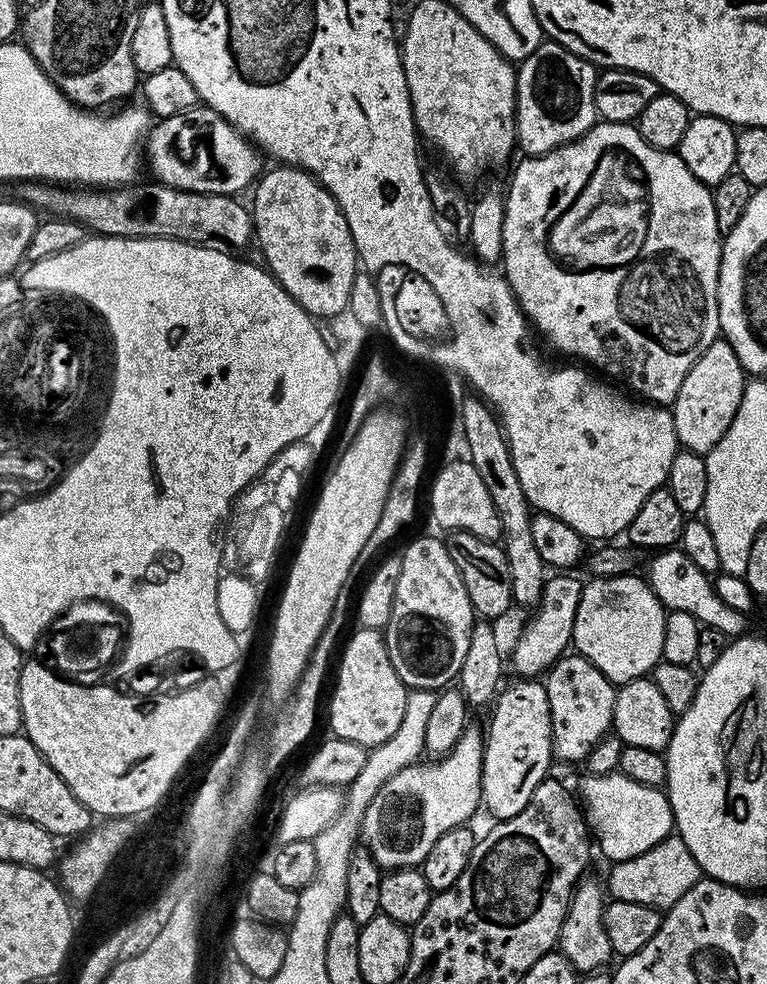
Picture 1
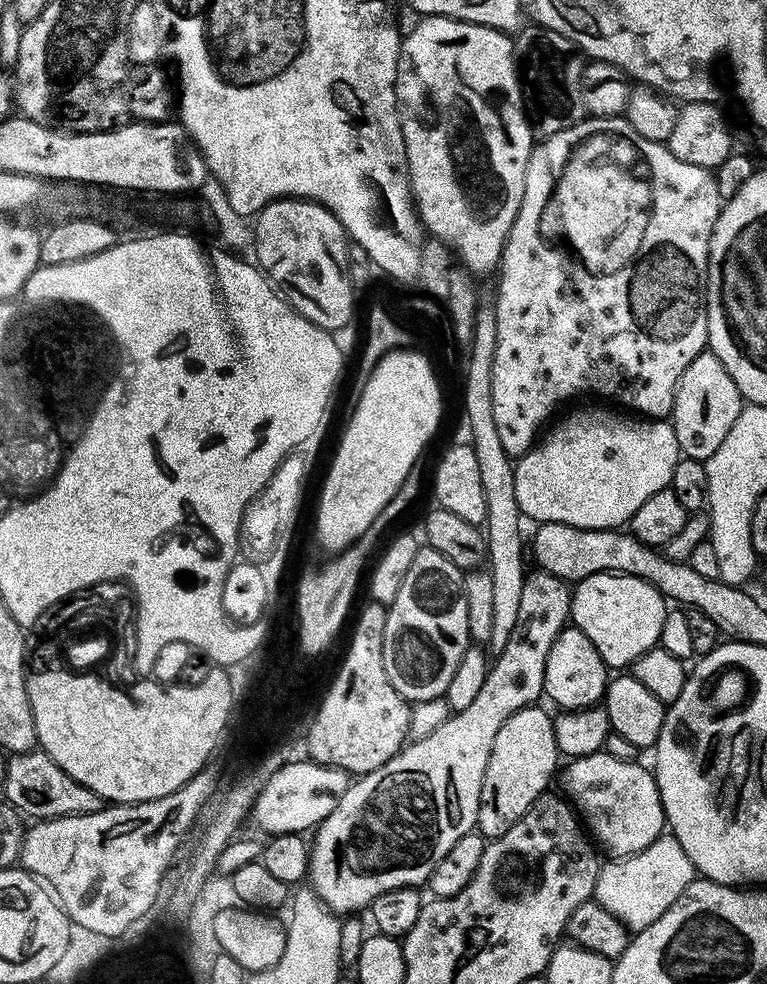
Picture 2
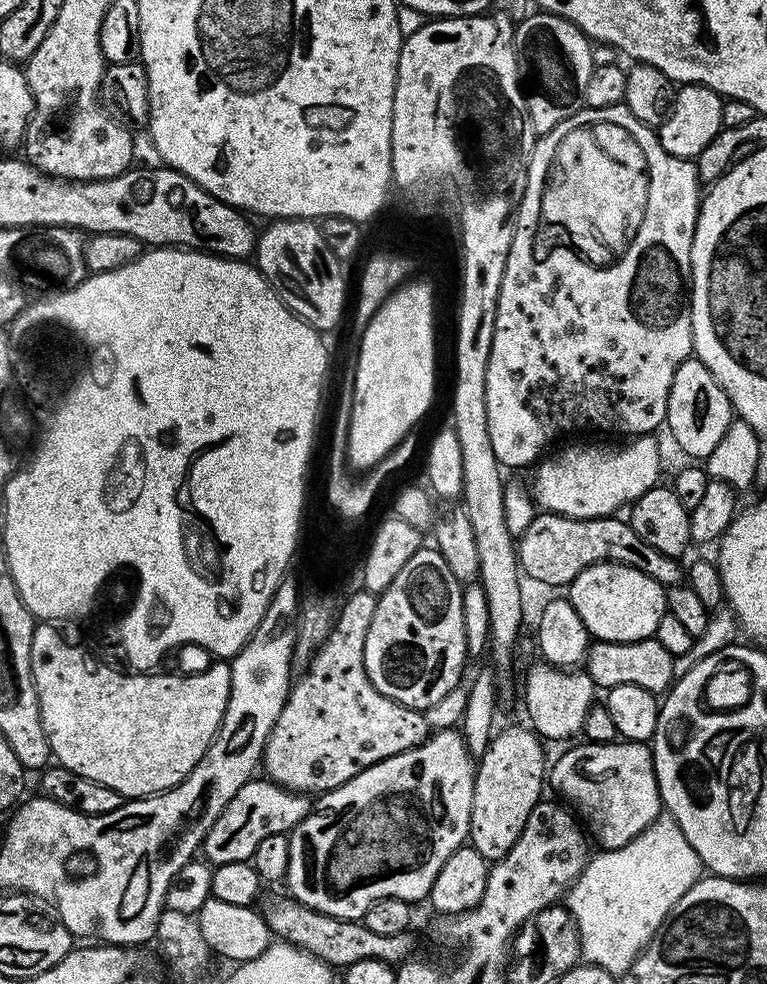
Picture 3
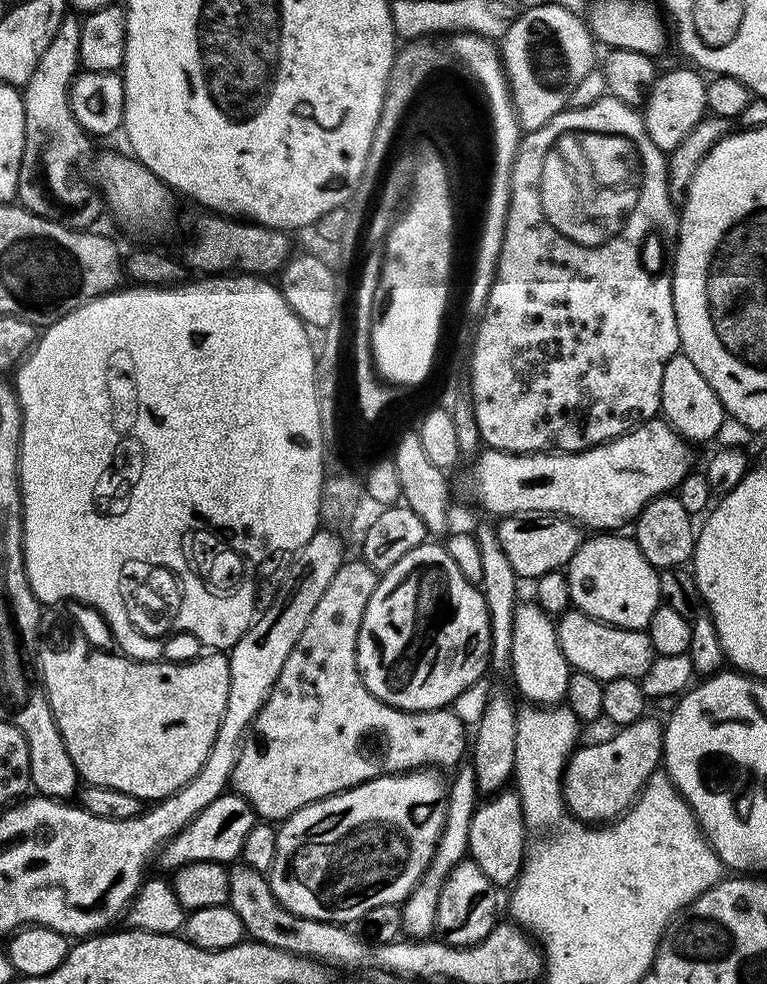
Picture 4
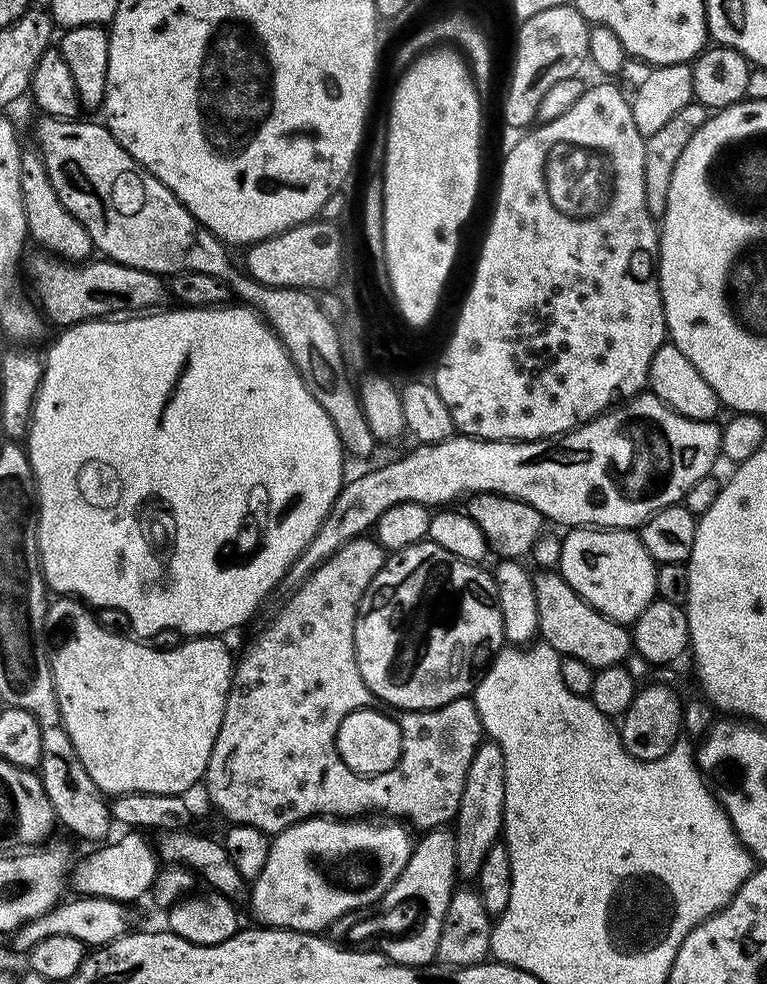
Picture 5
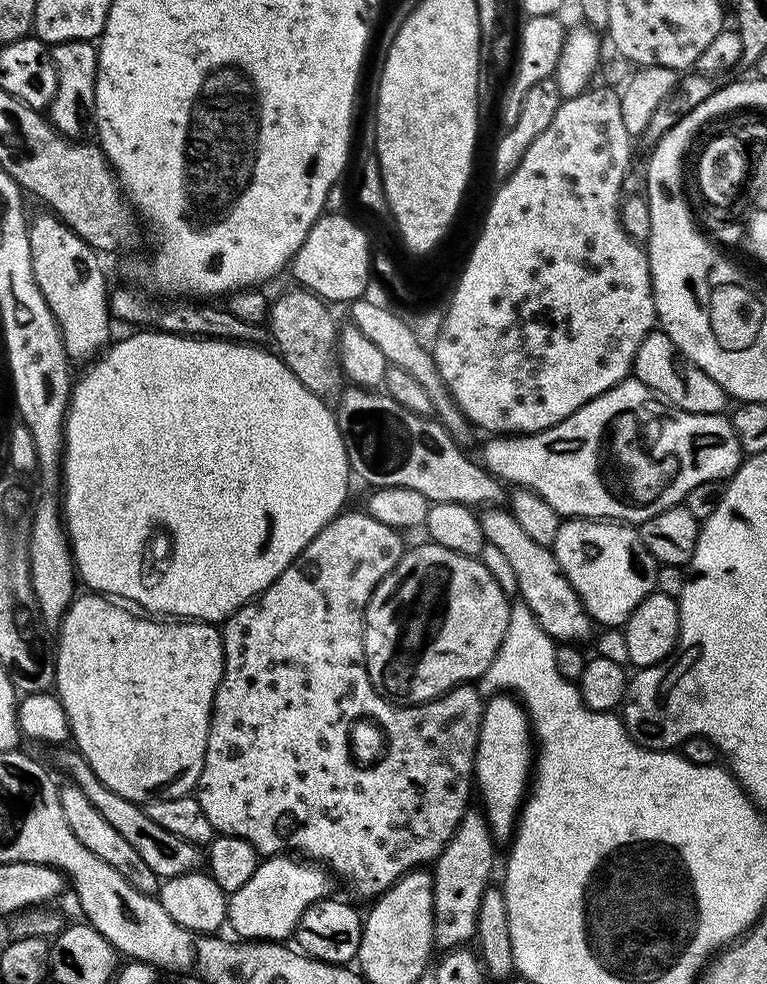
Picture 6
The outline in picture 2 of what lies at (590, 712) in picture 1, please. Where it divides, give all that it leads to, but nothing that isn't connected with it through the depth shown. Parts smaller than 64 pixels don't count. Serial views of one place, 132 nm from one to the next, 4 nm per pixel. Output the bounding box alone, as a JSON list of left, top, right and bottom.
[544,626,609,712]

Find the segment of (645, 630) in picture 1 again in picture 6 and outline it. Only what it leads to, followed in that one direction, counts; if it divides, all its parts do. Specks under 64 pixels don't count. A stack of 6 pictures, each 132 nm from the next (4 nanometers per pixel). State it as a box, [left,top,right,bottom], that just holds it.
[554,518,656,629]

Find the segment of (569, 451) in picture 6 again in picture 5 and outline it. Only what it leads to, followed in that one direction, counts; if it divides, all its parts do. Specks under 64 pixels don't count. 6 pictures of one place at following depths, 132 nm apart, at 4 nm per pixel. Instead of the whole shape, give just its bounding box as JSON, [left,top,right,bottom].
[287,394,722,582]

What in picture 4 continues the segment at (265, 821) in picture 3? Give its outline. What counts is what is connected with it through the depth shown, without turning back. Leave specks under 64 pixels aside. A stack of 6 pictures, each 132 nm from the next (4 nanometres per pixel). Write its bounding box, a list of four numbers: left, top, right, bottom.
[158,794,258,870]

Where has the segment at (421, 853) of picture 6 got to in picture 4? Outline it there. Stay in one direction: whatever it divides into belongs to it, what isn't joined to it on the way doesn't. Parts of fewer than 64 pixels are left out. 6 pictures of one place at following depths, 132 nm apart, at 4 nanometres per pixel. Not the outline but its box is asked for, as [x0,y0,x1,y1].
[230,559,469,822]

